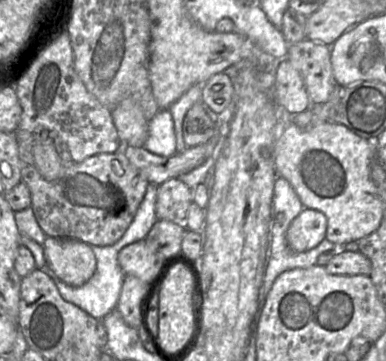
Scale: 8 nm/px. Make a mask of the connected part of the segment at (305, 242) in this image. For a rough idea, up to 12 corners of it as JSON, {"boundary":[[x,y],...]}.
{"boundary":[[304,208],[287,230],[294,252],[325,239],[326,216]]}

